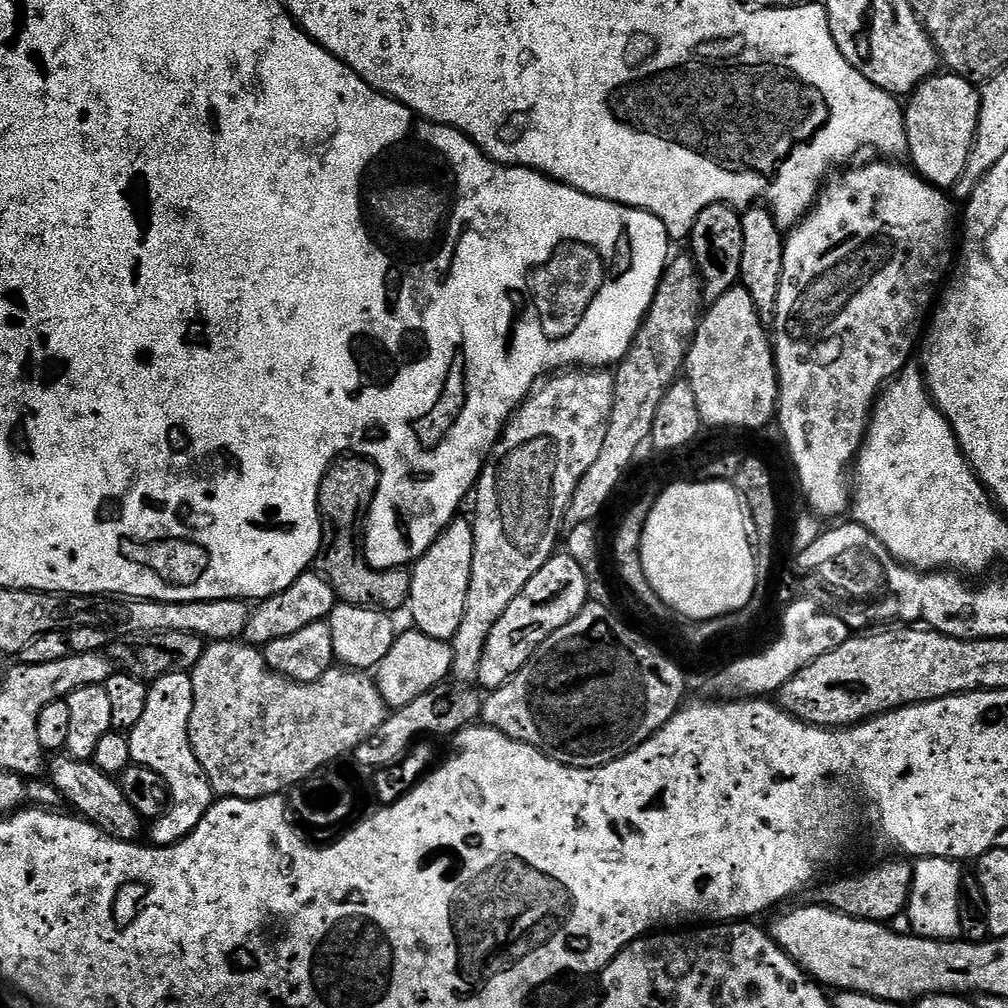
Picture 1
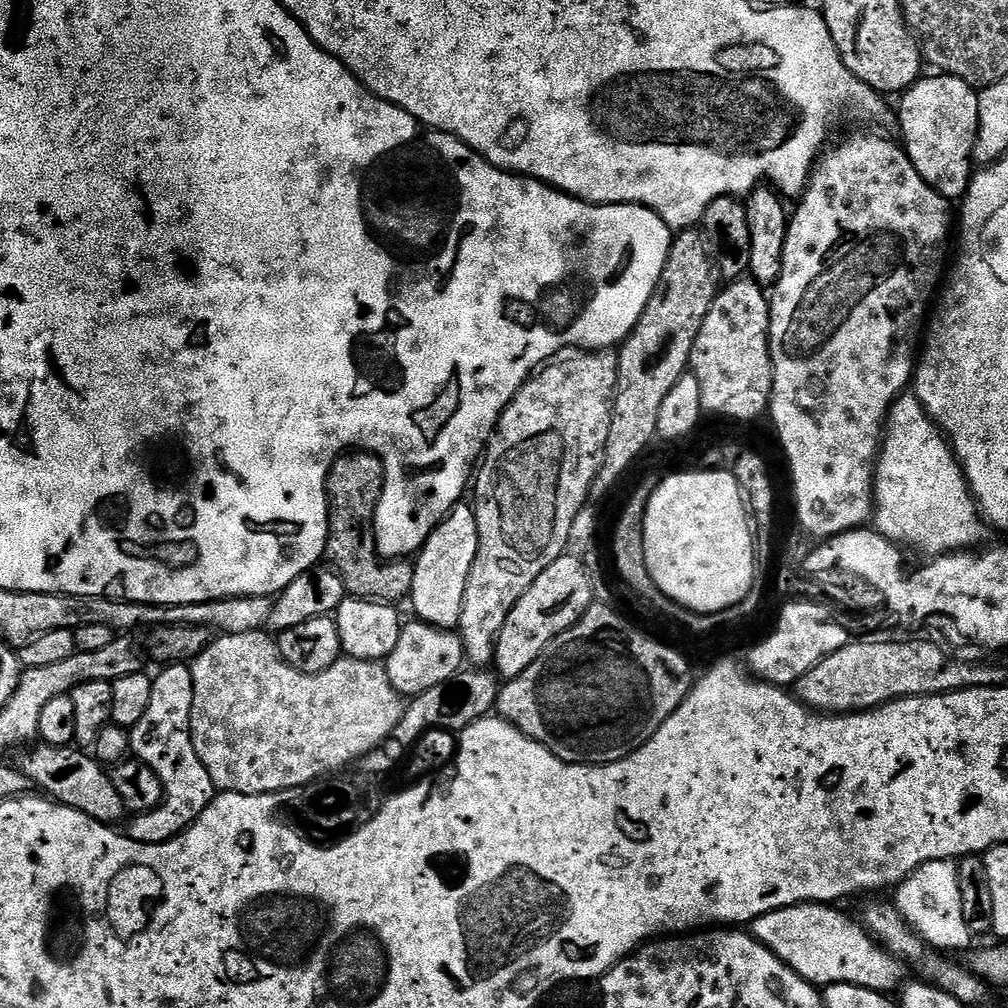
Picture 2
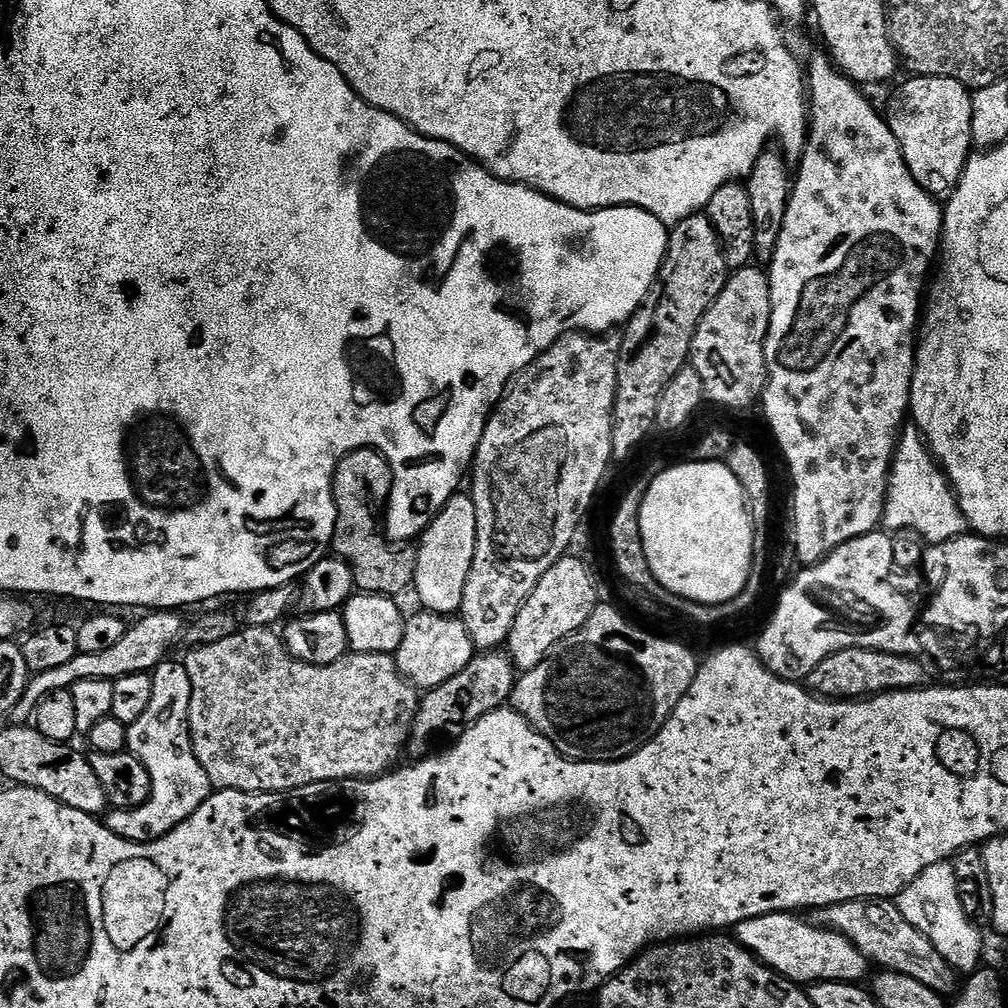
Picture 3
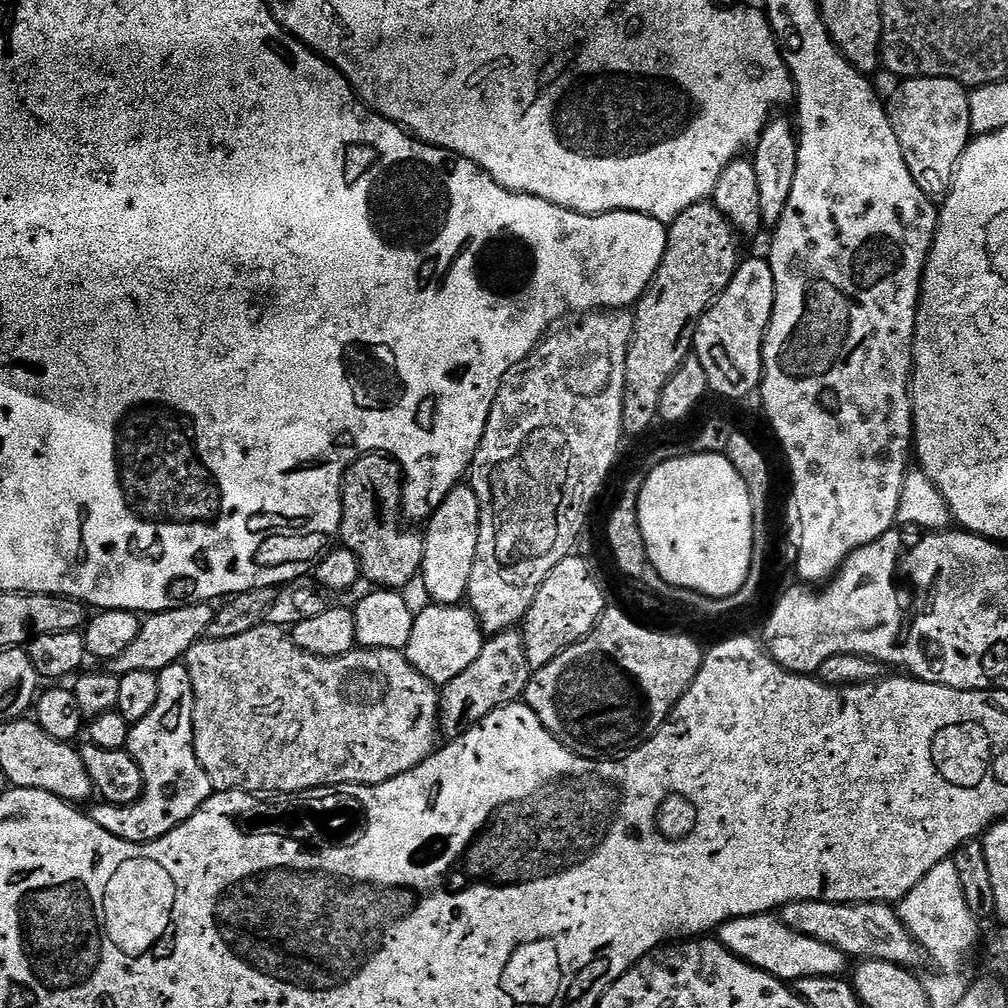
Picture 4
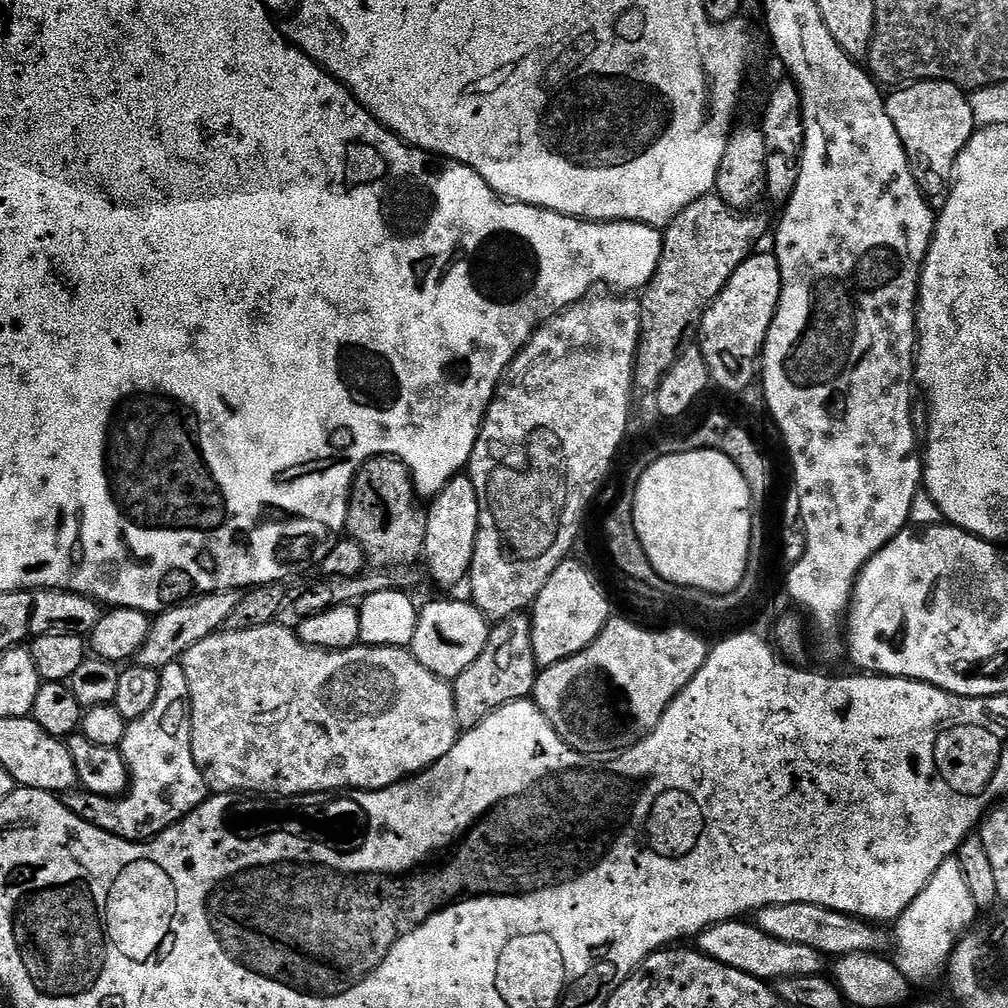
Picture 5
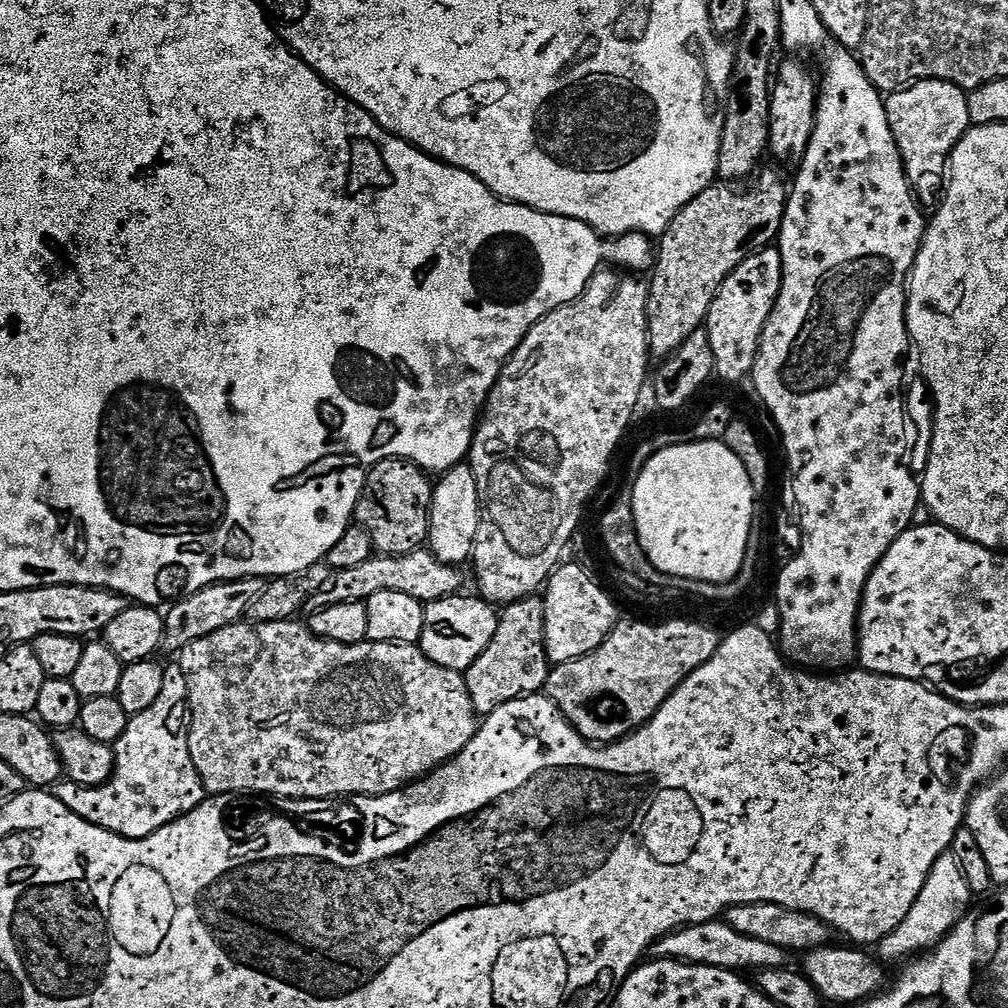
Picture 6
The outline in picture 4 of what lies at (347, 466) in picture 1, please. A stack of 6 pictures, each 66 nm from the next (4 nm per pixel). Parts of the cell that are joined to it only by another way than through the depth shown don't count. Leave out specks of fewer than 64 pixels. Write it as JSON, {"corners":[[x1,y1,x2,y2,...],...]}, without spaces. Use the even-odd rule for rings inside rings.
{"corners":[[387,454,359,456,346,470,340,493,342,522,338,540,358,558,361,577,380,590,404,590,415,576,417,579,421,575,424,537,419,531,404,528,400,465]]}

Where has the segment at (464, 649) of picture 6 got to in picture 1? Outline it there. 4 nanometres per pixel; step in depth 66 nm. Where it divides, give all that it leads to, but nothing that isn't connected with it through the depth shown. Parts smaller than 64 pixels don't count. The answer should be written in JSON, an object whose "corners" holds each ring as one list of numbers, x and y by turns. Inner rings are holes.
{"corners":[[419,630,401,631,390,646,386,658,375,669,374,679,385,705,395,710,414,702,431,688,445,683,452,676,452,646,449,641,430,638]]}

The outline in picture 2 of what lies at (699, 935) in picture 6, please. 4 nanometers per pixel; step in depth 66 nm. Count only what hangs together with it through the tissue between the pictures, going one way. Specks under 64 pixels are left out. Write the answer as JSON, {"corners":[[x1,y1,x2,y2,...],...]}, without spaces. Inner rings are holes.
{"corners":[[795,904,774,910,770,914,762,914,758,919,753,920,750,931,757,940,771,950,778,959,790,970,797,972,803,980,817,986,830,984,853,984,866,990,892,994,905,983,906,965,897,956,891,956,886,949,872,939,868,929,863,923,851,920,839,912,839,907,826,904]]}

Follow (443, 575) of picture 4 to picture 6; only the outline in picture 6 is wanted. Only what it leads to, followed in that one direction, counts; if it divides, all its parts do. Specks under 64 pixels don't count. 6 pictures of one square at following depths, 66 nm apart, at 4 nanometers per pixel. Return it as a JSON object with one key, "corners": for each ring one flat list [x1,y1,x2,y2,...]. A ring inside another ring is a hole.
{"corners":[[471,463,455,464,449,472,435,481,432,490,432,517,428,530,427,547,444,564,460,566,471,557,480,525,480,499,478,482]]}

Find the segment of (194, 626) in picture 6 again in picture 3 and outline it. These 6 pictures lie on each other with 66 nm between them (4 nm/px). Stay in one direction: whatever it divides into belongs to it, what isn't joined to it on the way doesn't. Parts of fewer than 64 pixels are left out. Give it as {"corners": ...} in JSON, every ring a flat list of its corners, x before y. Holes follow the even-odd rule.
{"corners":[[152,610,147,614,141,615,137,624,133,623,126,634,118,642,118,646,113,646,110,650,101,650,98,654,86,654,81,652,66,666,58,666,58,670,46,670,45,672,35,673,29,679,28,688,22,694,14,713,17,721,24,720,35,713,37,706,44,701,45,696,71,689,73,684,80,680,98,678,99,680,117,680,126,674,151,673,169,655,168,652,177,643,181,643,186,627,186,620,183,620,181,613,176,610]]}

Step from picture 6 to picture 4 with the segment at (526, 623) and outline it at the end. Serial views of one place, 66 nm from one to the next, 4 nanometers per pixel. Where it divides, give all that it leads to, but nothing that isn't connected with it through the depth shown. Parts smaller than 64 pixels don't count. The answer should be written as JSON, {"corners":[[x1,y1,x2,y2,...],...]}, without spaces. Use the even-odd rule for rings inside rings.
{"corners":[[509,630,489,635,484,642,482,654,458,674,440,692,440,723,438,725,445,737,461,736,466,730,475,728,494,710,517,703,523,697,528,679,534,669,528,664,524,638,519,631]]}

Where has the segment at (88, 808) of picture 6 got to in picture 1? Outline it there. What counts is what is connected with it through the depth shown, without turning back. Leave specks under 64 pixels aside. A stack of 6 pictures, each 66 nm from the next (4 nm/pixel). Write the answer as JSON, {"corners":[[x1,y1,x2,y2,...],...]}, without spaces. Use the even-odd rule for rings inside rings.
{"corners":[[171,672,162,678,151,681,146,698,146,710,138,726,134,726,126,736,127,755,133,765,148,767,157,772,168,786,170,803,167,811,155,821,156,840,160,846,177,843,188,836,202,822,214,803,214,793,198,758,194,758,194,750,190,746,190,714,194,710,194,686,192,677,186,672]]}

